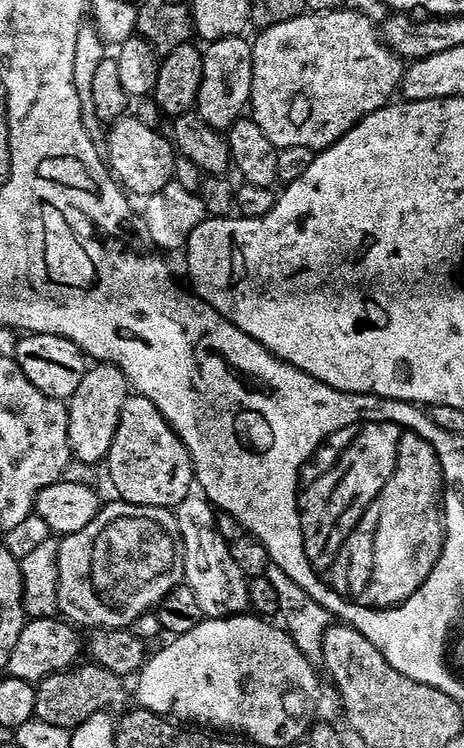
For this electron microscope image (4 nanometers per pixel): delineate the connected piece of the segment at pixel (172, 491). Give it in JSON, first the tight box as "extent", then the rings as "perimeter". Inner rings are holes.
{"extent":[106,394,193,509],"perimeter":[[[130,394],[122,402],[118,430],[106,457],[108,476],[117,497],[131,504],[175,509],[193,491],[192,459],[178,434],[150,398]]]}

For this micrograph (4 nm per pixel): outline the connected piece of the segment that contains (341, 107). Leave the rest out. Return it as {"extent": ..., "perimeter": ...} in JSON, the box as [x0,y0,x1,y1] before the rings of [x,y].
{"extent":[250,6,406,150],"perimeter":[[[349,6],[339,8],[333,12],[309,12],[305,11],[299,16],[290,18],[286,22],[278,22],[269,28],[259,29],[255,34],[256,40],[251,41],[252,45],[252,85],[250,86],[250,115],[254,122],[258,122],[258,126],[262,130],[262,134],[266,134],[266,138],[270,138],[270,142],[274,142],[277,150],[289,148],[290,146],[306,146],[313,150],[328,148],[338,138],[342,138],[348,133],[354,125],[359,122],[366,114],[370,114],[374,110],[384,107],[397,95],[400,80],[404,77],[406,67],[405,61],[397,56],[387,43],[382,39],[381,33],[372,25],[372,20],[368,16],[363,16],[360,12],[355,12],[355,7]]]}

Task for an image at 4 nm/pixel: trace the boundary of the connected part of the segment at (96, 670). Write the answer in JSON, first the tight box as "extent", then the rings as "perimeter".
{"extent":[34,662,125,730],"perimeter":[[[80,662],[73,667],[65,668],[63,672],[46,674],[46,678],[35,681],[34,710],[36,718],[71,730],[77,728],[82,722],[86,722],[86,718],[90,718],[94,714],[108,712],[113,710],[112,708],[121,707],[120,709],[123,709],[125,707],[125,681],[98,663],[84,663]]]}

